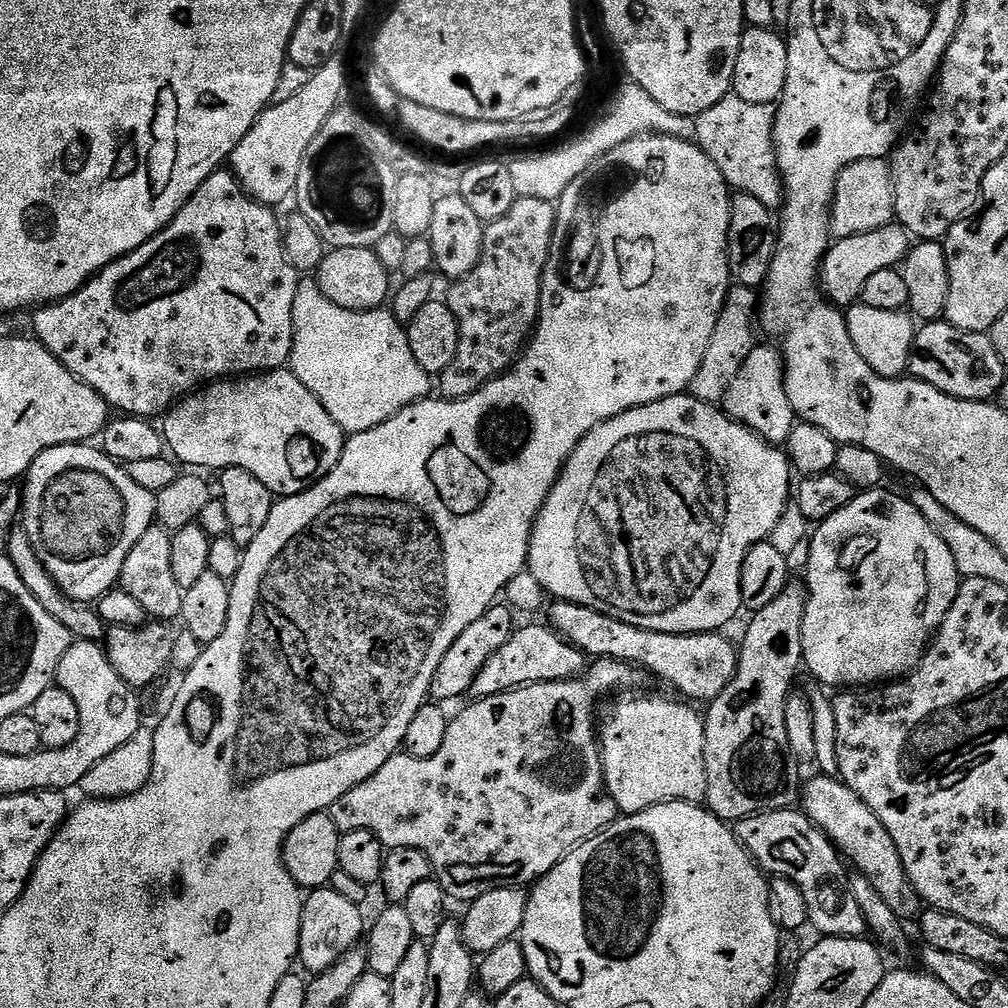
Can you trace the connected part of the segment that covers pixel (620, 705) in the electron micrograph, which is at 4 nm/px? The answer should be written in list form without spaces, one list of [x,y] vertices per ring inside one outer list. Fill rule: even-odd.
[[[628,696],[618,701],[599,725],[599,756],[604,763],[604,785],[621,813],[641,812],[675,800],[700,804],[707,797],[704,716],[687,708],[692,707],[687,703],[676,700],[667,700],[664,696]]]

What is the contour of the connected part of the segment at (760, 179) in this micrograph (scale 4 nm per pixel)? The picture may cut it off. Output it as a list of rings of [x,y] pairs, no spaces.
[[[734,94],[723,96],[701,116],[695,117],[694,143],[722,170],[722,178],[729,189],[745,192],[758,198],[762,206],[776,210],[784,202],[784,180],[776,165],[774,122],[776,108],[771,104],[745,102]]]

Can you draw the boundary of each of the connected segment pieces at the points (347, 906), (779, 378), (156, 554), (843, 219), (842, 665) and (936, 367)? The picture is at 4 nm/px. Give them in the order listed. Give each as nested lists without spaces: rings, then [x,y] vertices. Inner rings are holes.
[[[330,886],[314,888],[307,893],[302,910],[302,930],[300,931],[299,963],[304,963],[303,971],[308,974],[325,972],[342,958],[351,948],[357,947],[366,936],[366,920],[361,905],[342,898]]]
[[[761,343],[742,362],[742,370],[734,374],[730,386],[726,390],[722,401],[722,411],[731,420],[745,424],[752,432],[763,436],[768,444],[777,446],[787,445],[790,430],[798,422],[795,410],[790,406],[790,398],[786,398],[784,385],[784,357],[779,347],[771,348],[770,345]]]
[[[153,526],[134,542],[134,550],[130,550],[126,562],[122,566],[119,587],[130,594],[148,612],[156,622],[173,622],[181,619],[180,611],[184,601],[184,589],[174,579],[174,569],[170,567],[171,535],[167,528]]]
[[[887,159],[859,160],[838,174],[830,218],[833,241],[854,238],[854,234],[870,234],[870,230],[893,223],[895,214],[892,170]]]
[[[887,487],[870,488],[857,491],[856,497],[846,505],[838,514],[830,514],[830,518],[819,521],[815,525],[807,545],[808,552],[808,601],[802,618],[802,650],[804,651],[803,667],[817,680],[817,685],[827,686],[835,690],[863,690],[869,686],[880,686],[885,682],[903,678],[919,664],[932,637],[939,632],[946,614],[950,614],[950,606],[954,606],[954,598],[958,598],[958,590],[962,583],[962,577],[958,566],[954,566],[954,556],[950,554],[950,546],[942,542],[938,530],[918,514],[918,510],[912,505],[911,499],[899,496],[896,492],[887,492]]]
[[[943,319],[924,322],[916,329],[916,337],[912,343],[912,353],[908,359],[908,372],[917,380],[925,380],[930,386],[942,390],[942,394],[950,394],[963,400],[991,401],[999,393],[1000,387],[1006,383],[1006,366],[994,351],[994,342],[990,342],[987,332],[963,332]]]

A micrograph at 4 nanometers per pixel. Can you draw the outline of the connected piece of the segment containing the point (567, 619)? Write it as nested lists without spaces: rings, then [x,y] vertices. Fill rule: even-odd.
[[[553,599],[547,605],[547,623],[562,639],[574,645],[585,657],[596,660],[619,660],[621,664],[645,668],[660,680],[665,680],[672,688],[681,692],[681,697],[711,702],[726,690],[726,686],[736,677],[738,648],[735,643],[715,632],[694,632],[691,636],[666,634],[654,630],[642,630],[630,626],[618,618],[610,618],[590,606],[578,606],[574,602]]]

